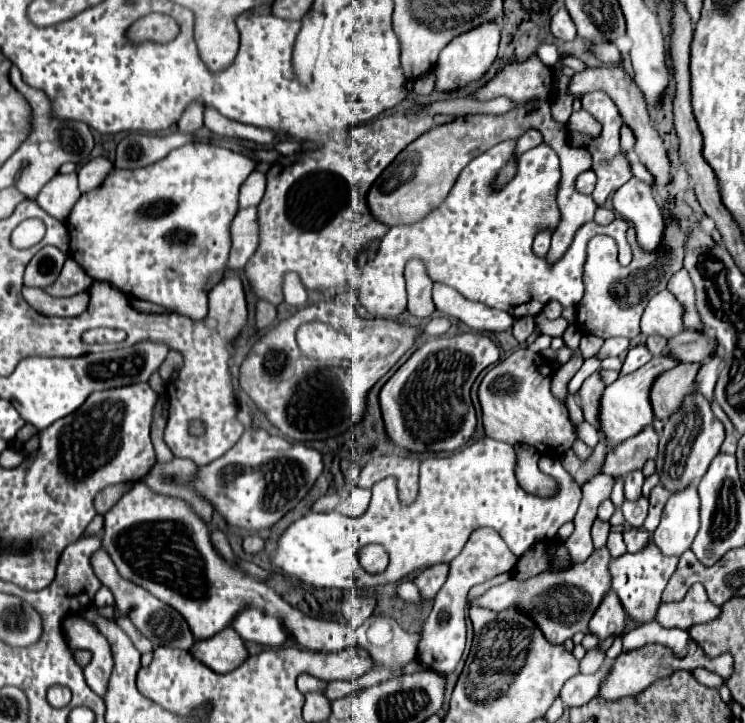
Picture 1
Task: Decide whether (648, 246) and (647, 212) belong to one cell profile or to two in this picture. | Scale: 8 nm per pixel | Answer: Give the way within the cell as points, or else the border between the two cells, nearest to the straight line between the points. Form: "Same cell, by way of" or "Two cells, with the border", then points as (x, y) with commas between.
Same cell, by way of (653, 221)

